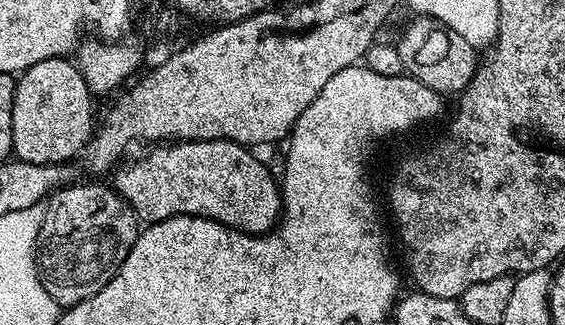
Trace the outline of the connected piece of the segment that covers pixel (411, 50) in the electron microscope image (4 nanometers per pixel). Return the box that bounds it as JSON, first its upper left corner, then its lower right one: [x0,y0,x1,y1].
[395,16,478,96]

